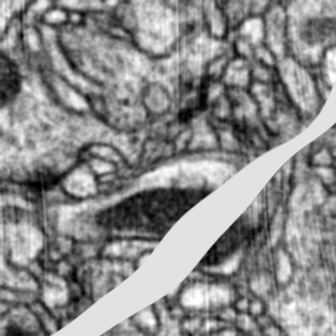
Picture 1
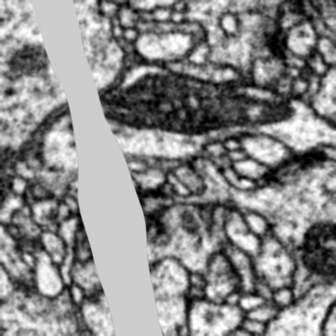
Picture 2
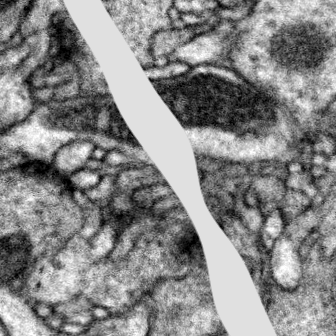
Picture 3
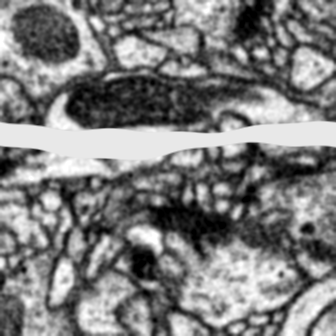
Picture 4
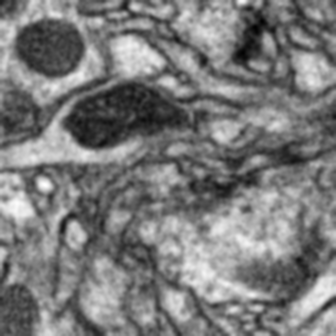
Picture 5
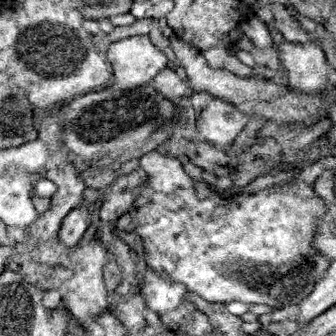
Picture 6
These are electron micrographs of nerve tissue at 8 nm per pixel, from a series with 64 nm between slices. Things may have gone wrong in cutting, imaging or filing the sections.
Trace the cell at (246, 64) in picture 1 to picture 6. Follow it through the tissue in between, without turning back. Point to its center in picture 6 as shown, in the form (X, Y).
(74, 226)

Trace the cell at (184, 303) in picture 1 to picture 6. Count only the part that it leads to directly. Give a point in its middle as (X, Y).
(134, 63)

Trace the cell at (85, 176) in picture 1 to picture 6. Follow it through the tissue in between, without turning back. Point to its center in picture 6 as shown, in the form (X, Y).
(218, 123)

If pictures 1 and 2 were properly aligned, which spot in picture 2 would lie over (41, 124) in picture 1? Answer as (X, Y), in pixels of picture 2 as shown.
(295, 204)

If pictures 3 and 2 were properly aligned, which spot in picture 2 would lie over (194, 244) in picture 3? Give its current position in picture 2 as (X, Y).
(155, 226)

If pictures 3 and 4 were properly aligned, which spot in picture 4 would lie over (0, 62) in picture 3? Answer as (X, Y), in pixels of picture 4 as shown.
(319, 43)

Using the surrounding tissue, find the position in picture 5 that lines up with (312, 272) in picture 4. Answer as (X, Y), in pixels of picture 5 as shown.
(312, 264)

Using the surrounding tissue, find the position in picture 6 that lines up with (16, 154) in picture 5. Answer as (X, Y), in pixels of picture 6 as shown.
(15, 161)

